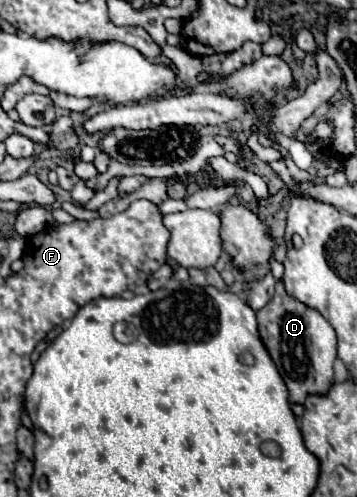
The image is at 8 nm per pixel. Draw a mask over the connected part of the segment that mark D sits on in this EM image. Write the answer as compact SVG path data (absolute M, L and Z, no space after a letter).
M283 281L275 283L273 299L257 311L261 339L273 357L287 389L291 403L303 403L309 393L327 393L333 383L333 361L337 357L335 329L313 307L287 295Z

